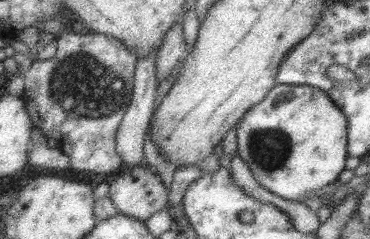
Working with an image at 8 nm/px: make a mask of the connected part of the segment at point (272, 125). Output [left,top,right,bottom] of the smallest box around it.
[235,84,347,202]

